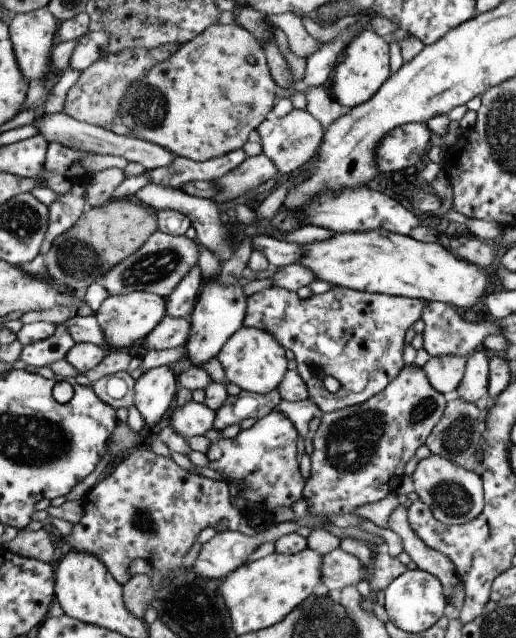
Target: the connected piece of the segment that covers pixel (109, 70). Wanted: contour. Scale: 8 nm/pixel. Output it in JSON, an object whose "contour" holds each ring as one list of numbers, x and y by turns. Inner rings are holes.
{"contour":[[173,42,151,49,131,47,129,49,119,48,114,54,107,52,103,57,79,72,75,83,67,90,62,112,77,121,100,128,106,129,107,125,111,125,111,123,119,124,117,119,120,112,120,102,128,92,130,85,138,82,154,65,165,61,180,47,181,45,177,42]]}

